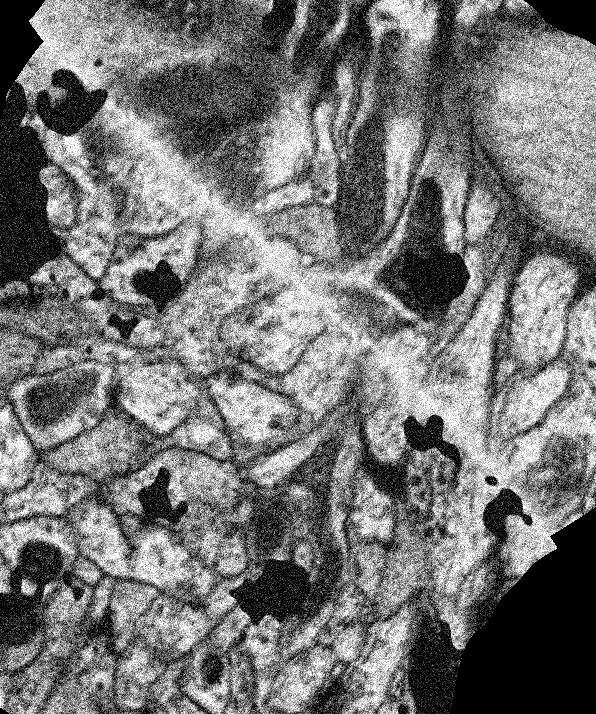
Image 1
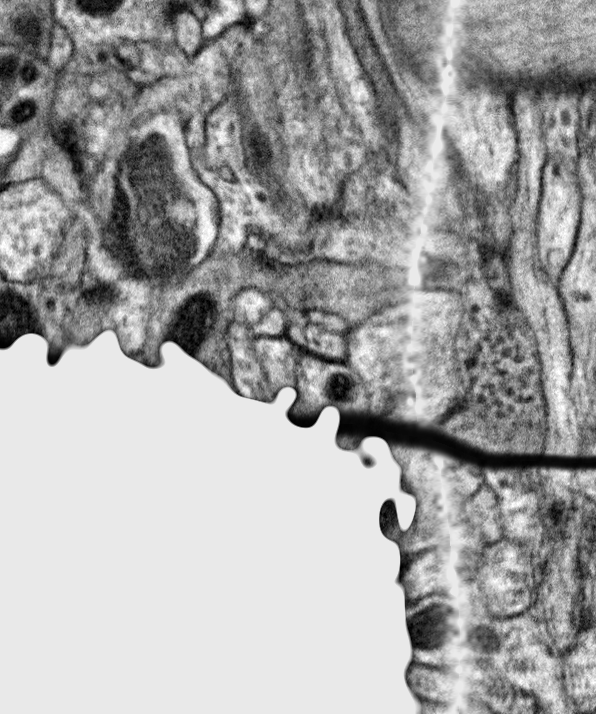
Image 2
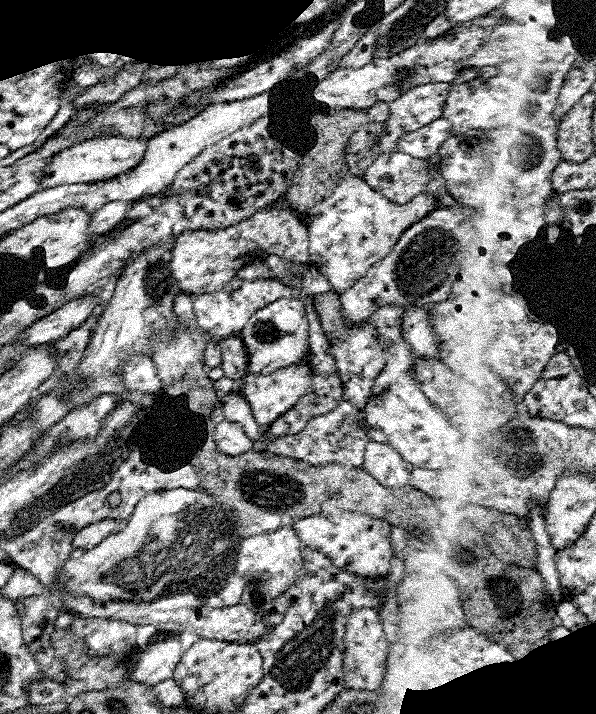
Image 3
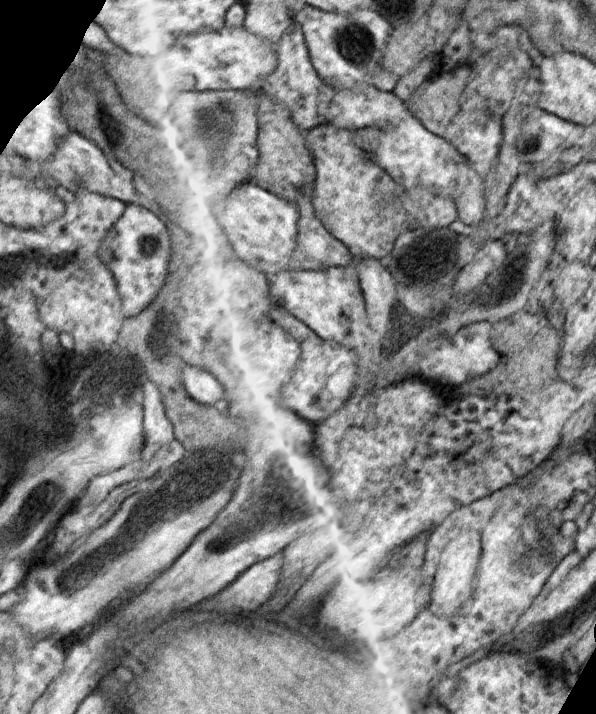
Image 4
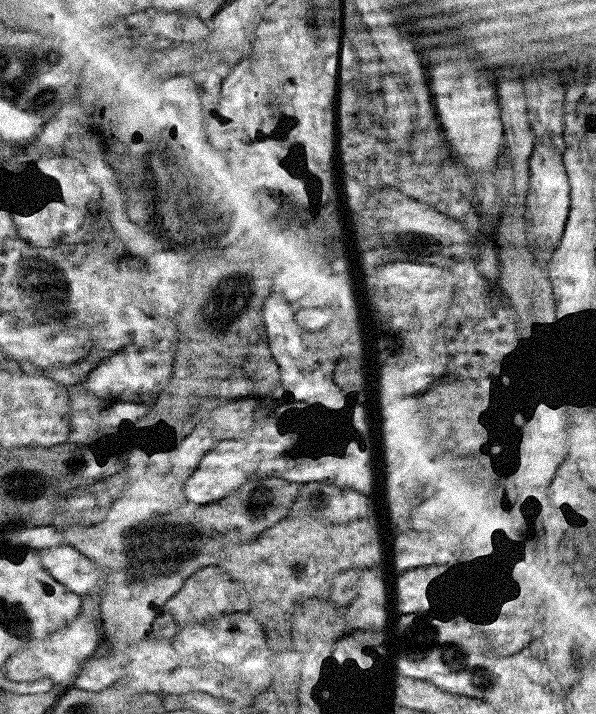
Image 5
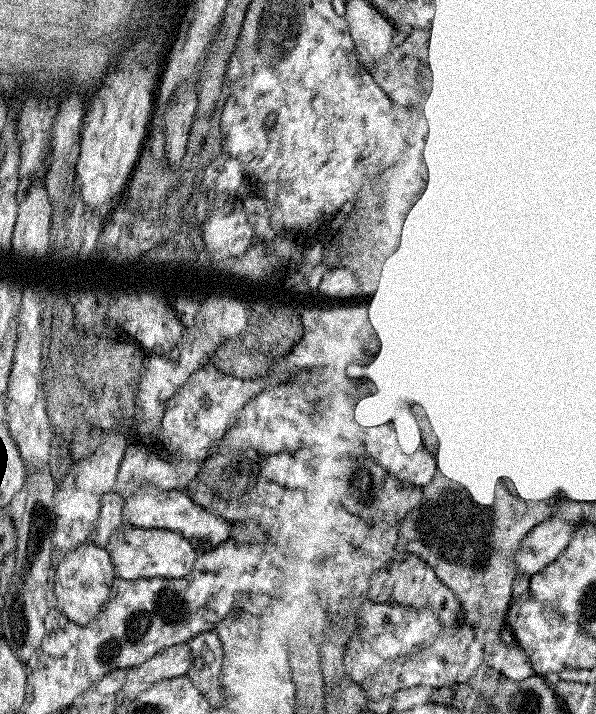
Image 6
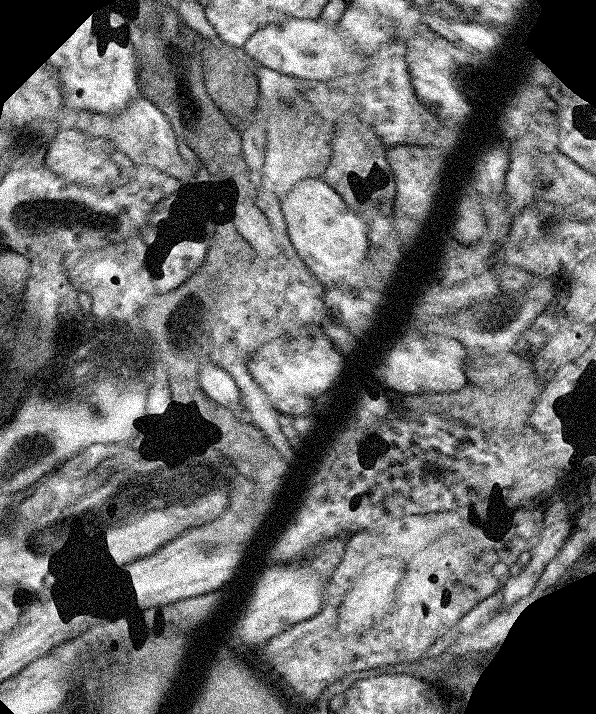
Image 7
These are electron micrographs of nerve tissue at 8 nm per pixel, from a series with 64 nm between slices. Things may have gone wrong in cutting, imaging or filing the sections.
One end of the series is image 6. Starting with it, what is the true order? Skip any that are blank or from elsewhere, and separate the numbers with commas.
6, 5, 2, 3, 7, 4, 1

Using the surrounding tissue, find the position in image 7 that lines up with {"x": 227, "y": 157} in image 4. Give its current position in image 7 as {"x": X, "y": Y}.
{"x": 298, "y": 145}

